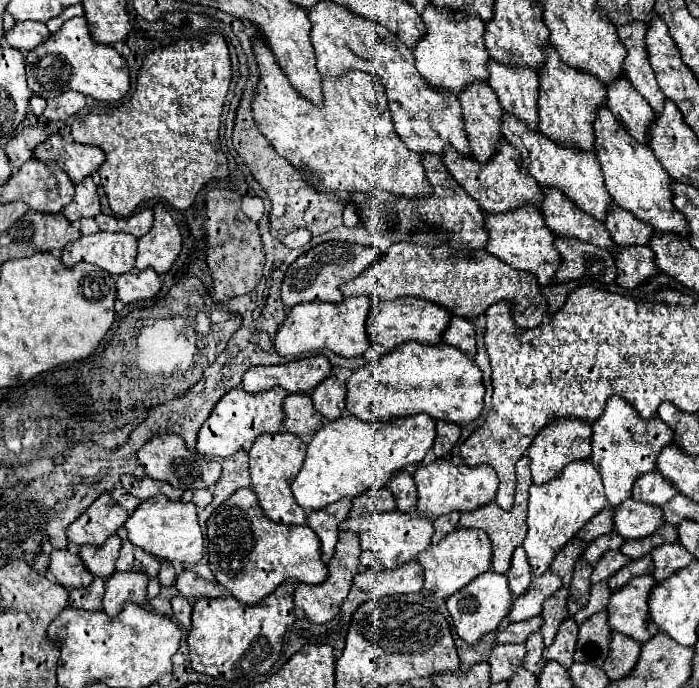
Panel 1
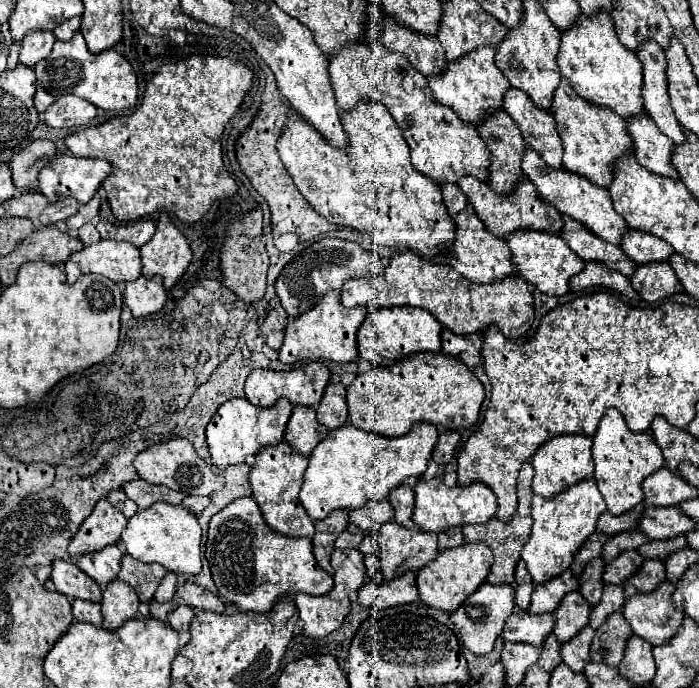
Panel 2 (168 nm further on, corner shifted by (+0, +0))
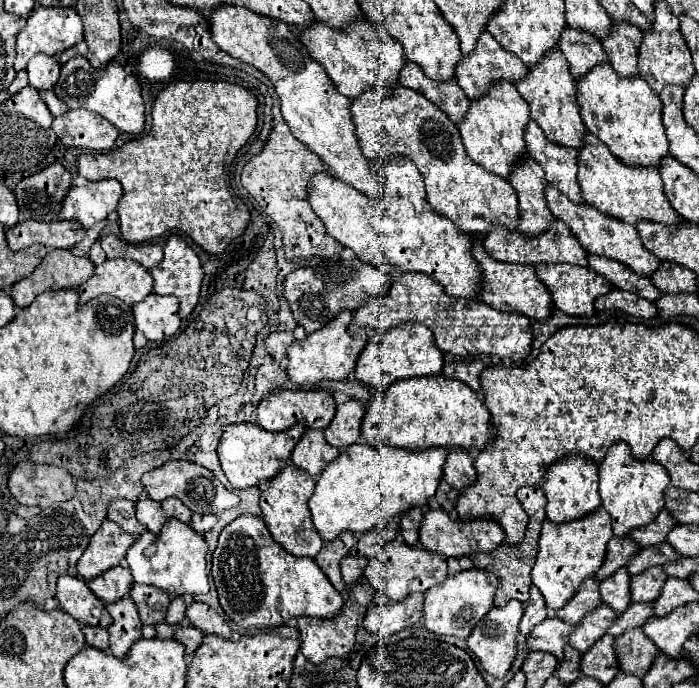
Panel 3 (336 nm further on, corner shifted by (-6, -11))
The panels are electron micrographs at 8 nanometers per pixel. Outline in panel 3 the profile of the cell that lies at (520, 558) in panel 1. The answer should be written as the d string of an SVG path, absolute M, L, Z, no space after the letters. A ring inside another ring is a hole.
M530 586L530 600L526 602L524 606L524 616L520 620L520 634L522 636L528 636L530 630L540 624L544 618L548 616L548 610L546 610L546 604L538 592L538 588Z

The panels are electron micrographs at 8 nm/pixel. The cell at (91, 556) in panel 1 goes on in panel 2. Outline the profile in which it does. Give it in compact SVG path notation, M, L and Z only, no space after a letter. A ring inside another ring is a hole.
M108 545L100 553L90 553L82 555L76 559L76 565L92 577L98 585L108 585L118 577L120 571L120 561L122 561L122 551L118 545Z

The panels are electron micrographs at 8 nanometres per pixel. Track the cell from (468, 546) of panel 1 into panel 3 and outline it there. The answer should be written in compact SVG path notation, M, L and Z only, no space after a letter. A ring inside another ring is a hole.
M470 568L458 574L448 576L442 584L424 592L424 626L428 632L446 634L456 638L466 638L474 624L494 606L494 592L496 592L496 576L488 570Z

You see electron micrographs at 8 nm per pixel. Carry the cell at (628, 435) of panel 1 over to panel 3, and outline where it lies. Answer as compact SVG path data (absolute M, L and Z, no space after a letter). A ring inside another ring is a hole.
M622 440L612 444L598 464L598 480L600 480L600 496L602 506L612 516L614 536L624 536L634 528L650 524L654 516L664 508L664 490L670 486L670 478L666 476L666 468L652 458L636 460L630 452L630 446Z

